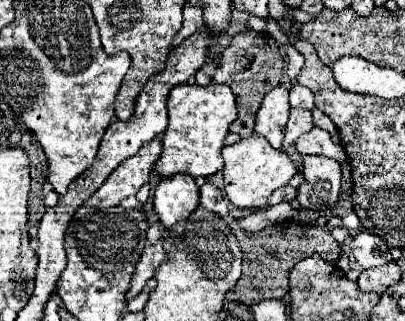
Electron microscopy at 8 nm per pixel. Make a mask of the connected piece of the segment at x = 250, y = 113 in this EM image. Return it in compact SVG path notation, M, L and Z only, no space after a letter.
M245 30L231 40L231 44L225 48L223 54L219 54L215 60L209 60L195 74L195 80L197 80L199 86L227 84L235 92L239 116L231 124L229 132L247 134L247 132L253 130L253 124L255 124L253 118L255 118L255 112L261 106L263 96L267 94L267 90L271 90L273 86L277 86L281 82L281 76L283 76L283 56L281 56L281 50L279 50L277 42L269 34L261 34L261 32L255 32L255 30Z

